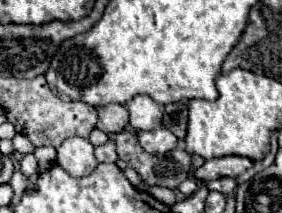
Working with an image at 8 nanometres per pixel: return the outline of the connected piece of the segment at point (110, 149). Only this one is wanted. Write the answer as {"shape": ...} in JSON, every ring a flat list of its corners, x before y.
{"shape":[[108,140,108,142,102,144,102,146,96,146,94,154,96,154,96,160,98,160,98,162,116,162,116,158,118,158,112,140]]}

